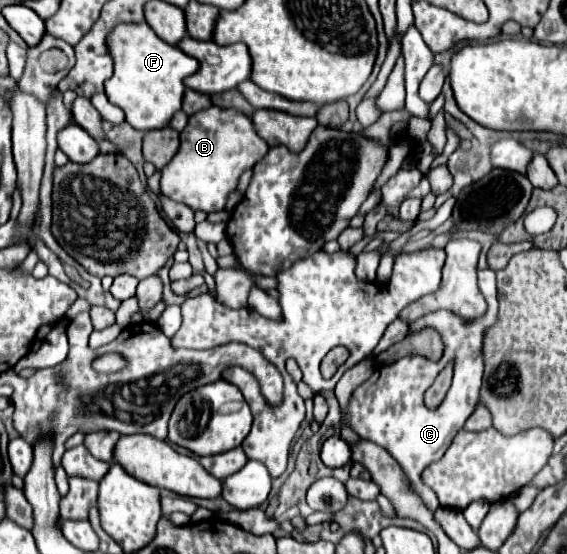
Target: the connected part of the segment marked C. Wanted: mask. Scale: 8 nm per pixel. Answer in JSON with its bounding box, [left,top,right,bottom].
[343,269,497,511]

